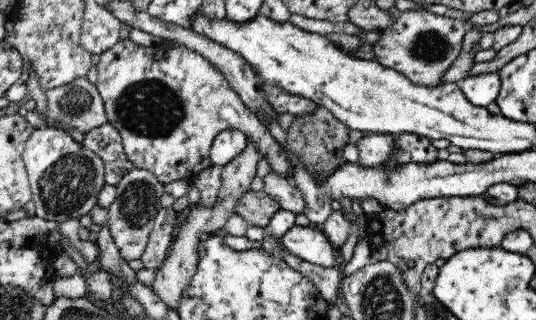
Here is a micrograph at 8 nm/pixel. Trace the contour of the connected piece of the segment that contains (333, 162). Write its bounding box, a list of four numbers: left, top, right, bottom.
[287,106,368,178]

